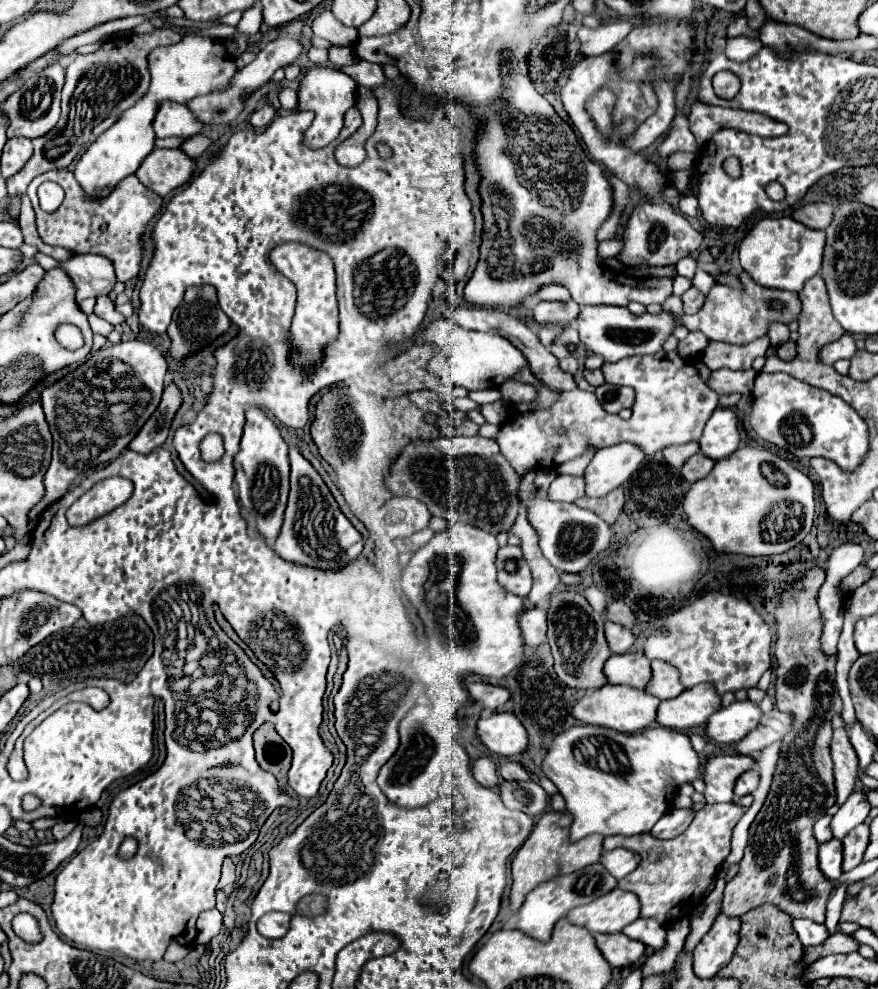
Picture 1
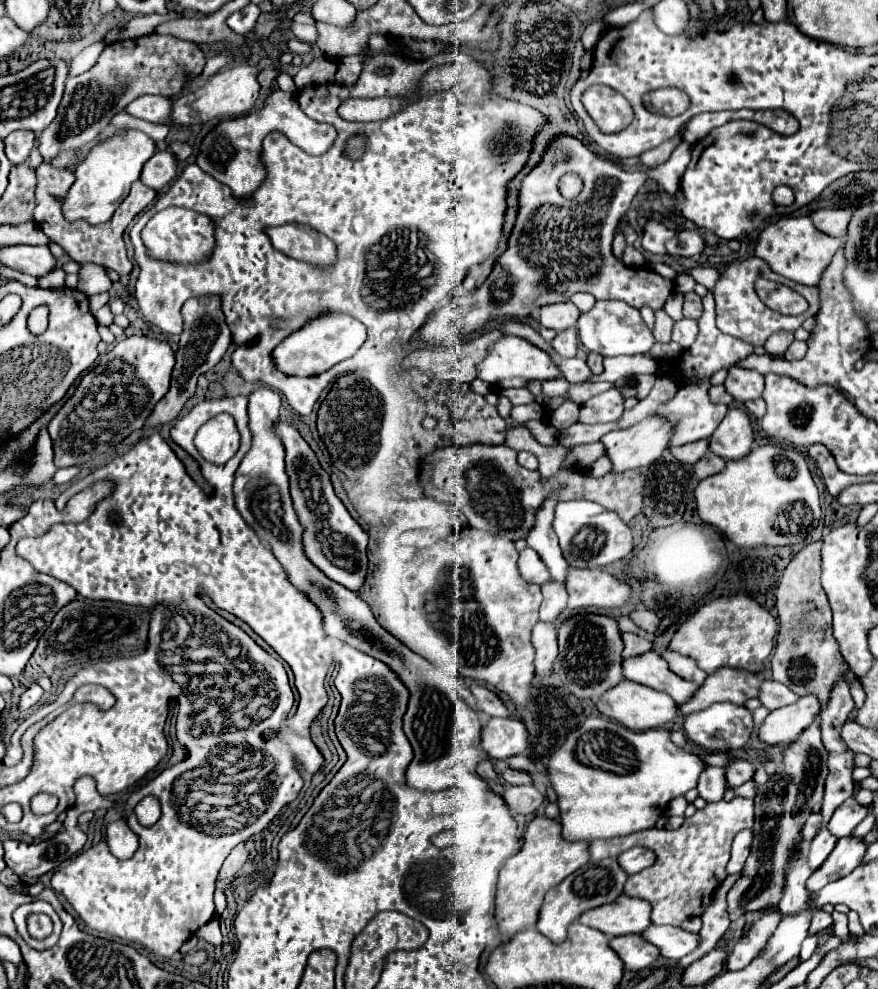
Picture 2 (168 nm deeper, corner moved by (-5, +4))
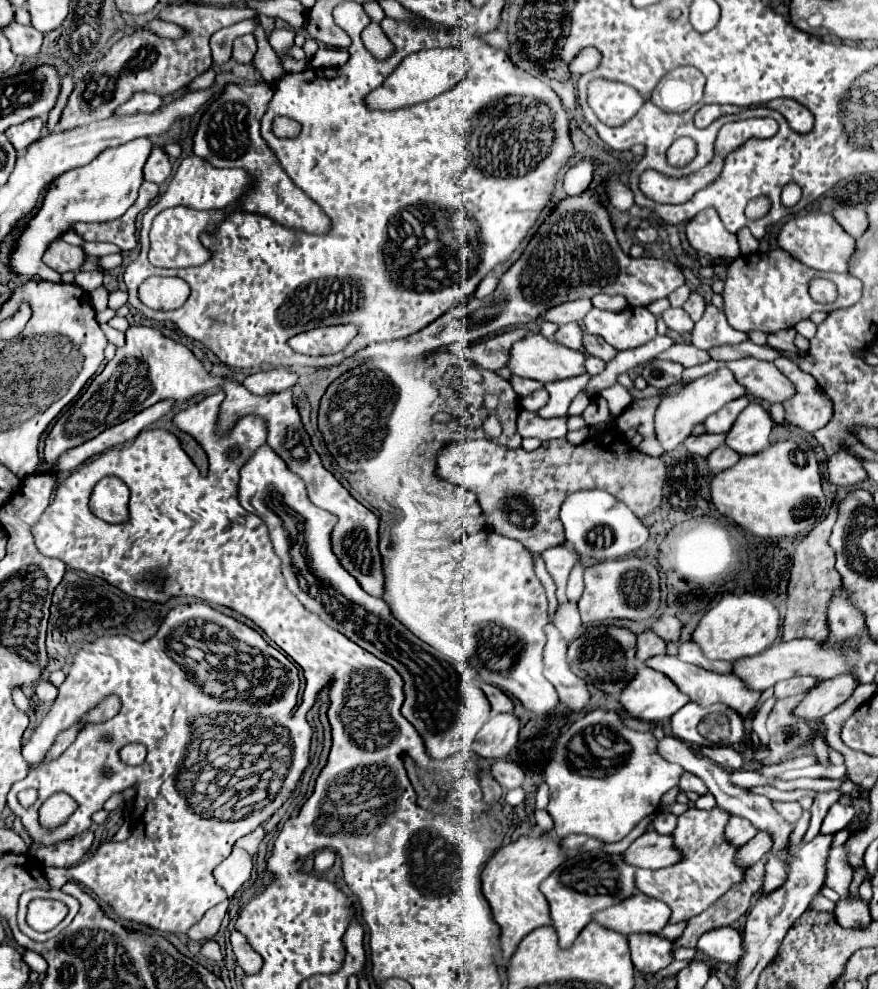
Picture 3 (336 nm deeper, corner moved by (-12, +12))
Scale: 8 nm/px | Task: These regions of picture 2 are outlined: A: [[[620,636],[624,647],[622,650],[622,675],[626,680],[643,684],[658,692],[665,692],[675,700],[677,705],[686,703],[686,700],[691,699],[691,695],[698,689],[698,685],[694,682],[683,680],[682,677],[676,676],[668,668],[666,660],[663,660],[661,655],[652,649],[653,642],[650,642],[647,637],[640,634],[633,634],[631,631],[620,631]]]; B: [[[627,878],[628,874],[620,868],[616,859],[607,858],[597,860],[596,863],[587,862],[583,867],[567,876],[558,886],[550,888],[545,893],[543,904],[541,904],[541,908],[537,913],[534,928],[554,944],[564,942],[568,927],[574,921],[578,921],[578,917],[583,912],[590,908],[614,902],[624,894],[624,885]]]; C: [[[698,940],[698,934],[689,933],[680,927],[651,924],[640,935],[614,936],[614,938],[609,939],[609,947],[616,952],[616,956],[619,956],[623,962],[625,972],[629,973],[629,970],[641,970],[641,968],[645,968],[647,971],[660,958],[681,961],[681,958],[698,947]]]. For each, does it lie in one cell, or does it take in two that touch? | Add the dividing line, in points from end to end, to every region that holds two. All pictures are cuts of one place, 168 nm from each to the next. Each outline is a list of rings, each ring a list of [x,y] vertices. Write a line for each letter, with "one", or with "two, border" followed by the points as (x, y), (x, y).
A: two, border (651, 649), (639, 655), (624, 658)
B: one
C: two, border (640, 934), (658, 949), (661, 957)

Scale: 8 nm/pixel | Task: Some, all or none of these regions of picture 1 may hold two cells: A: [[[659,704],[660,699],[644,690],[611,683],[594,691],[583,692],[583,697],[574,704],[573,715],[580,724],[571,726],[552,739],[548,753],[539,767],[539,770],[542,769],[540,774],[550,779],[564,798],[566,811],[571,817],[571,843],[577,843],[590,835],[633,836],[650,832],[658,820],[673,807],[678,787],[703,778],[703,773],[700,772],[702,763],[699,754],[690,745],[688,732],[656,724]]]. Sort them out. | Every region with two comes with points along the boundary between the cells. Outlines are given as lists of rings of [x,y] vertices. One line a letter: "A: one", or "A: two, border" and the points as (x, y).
A: two, border (580, 724), (603, 725), (628, 733), (636, 732), (651, 724), (655, 724)

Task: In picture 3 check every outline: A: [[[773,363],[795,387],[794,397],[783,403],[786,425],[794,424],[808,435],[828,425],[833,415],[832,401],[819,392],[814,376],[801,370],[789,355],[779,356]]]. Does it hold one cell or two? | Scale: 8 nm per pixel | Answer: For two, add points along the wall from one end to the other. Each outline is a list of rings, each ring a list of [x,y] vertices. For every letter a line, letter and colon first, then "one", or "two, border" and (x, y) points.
A: one

